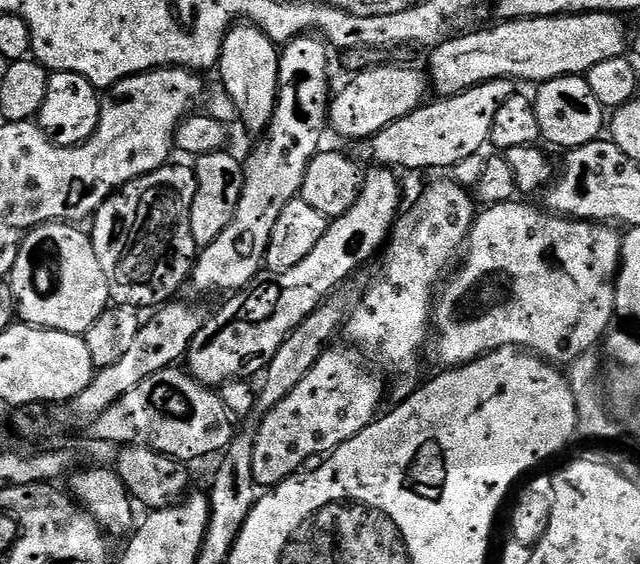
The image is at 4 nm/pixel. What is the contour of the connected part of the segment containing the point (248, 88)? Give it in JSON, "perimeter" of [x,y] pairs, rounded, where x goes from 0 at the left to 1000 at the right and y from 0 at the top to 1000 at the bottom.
{"perimeter":[[[373,39],[353,59],[347,94],[338,115],[339,140],[363,167],[377,225],[391,234],[414,236],[434,179],[436,80],[389,39]]]}

